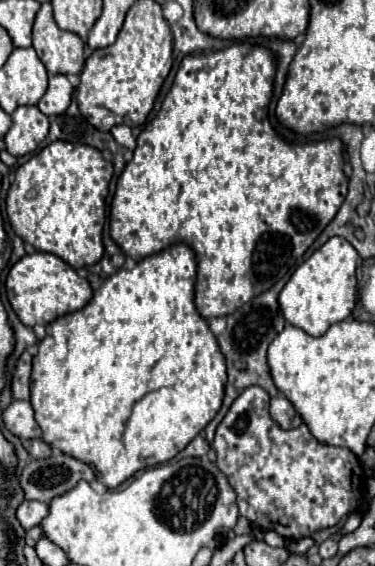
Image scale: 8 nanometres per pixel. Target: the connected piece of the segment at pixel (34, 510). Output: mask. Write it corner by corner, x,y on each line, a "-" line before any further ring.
26,500
16,510
16,518
20,520
20,524
26,530
30,530
32,526
40,524
42,518
46,518
46,514
48,514
48,504
46,502
38,502
38,500

